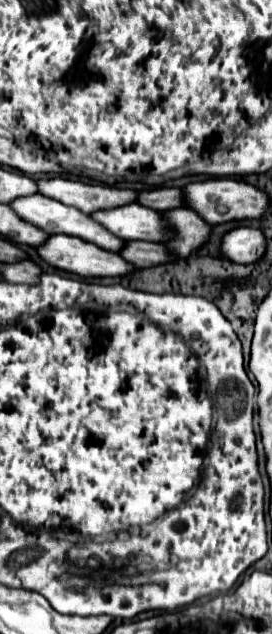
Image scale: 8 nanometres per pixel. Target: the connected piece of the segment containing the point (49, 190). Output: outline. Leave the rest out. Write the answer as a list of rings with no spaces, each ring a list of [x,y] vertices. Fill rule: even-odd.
[[[55,176],[51,180],[37,180],[37,190],[47,198],[55,198],[67,206],[79,208],[85,214],[95,212],[95,208],[115,208],[117,204],[135,202],[133,190],[121,190],[105,184],[87,184],[61,176]]]

